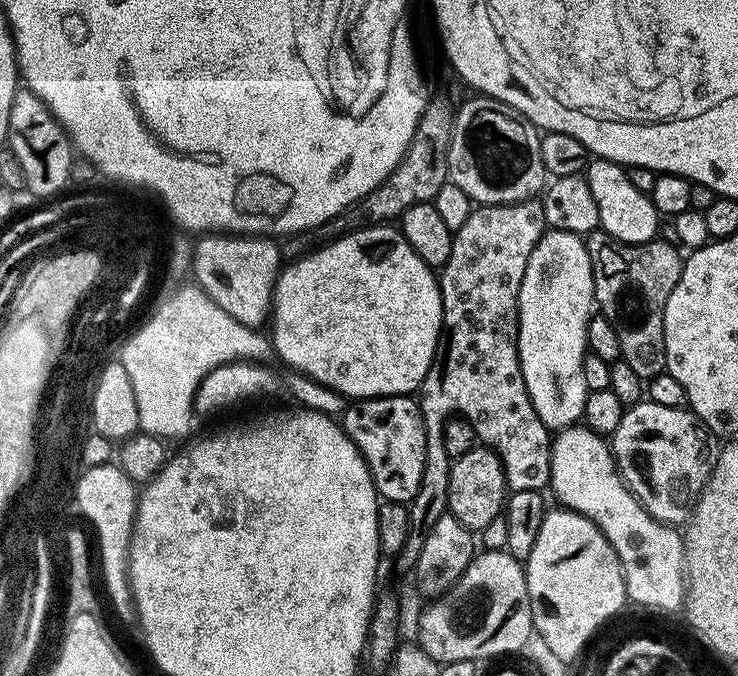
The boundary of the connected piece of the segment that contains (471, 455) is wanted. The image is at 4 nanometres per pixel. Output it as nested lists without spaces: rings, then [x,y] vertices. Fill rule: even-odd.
[[[477,446],[455,457],[448,469],[447,511],[473,534],[480,533],[498,518],[506,507],[510,489],[504,477],[504,467],[495,452],[487,446]]]

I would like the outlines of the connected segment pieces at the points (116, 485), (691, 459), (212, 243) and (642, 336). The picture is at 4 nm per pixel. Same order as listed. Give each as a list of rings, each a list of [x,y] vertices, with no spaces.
[[[112,462],[84,468],[76,482],[74,499],[81,514],[92,523],[92,528],[100,539],[100,552],[104,555],[105,562],[112,564],[116,556],[127,557],[128,546],[132,543],[132,530],[136,526],[138,503],[138,488],[132,479]]]
[[[644,398],[625,411],[622,422],[618,422],[618,430],[610,437],[612,457],[616,460],[616,469],[620,471],[621,478],[626,482],[626,486],[629,490],[640,500],[641,506],[658,522],[673,526],[687,525],[692,515],[692,509],[696,506],[696,500],[700,497],[700,491],[708,485],[708,475],[712,473],[712,464],[710,463],[710,456],[708,460],[708,448],[704,445],[703,435],[705,436],[705,433],[702,431],[701,425],[687,407],[675,408],[674,406],[658,406],[654,401]]]
[[[206,234],[195,243],[191,273],[197,287],[226,314],[258,330],[269,321],[271,295],[281,267],[279,243],[271,237]]]
[[[600,230],[591,233],[586,243],[592,259],[592,281],[596,291],[594,300],[599,311],[617,332],[618,341],[621,342],[622,360],[641,378],[657,376],[658,373],[665,371],[664,307],[666,298],[670,298],[670,290],[674,290],[680,271],[684,269],[681,249],[675,243],[667,244],[663,238],[645,244],[623,244],[621,240],[615,240]]]

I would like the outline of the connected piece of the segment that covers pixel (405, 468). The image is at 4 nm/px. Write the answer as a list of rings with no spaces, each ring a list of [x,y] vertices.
[[[411,395],[373,396],[370,400],[349,403],[342,413],[344,433],[362,454],[372,475],[377,493],[384,500],[408,504],[418,494],[426,462],[424,415]]]

